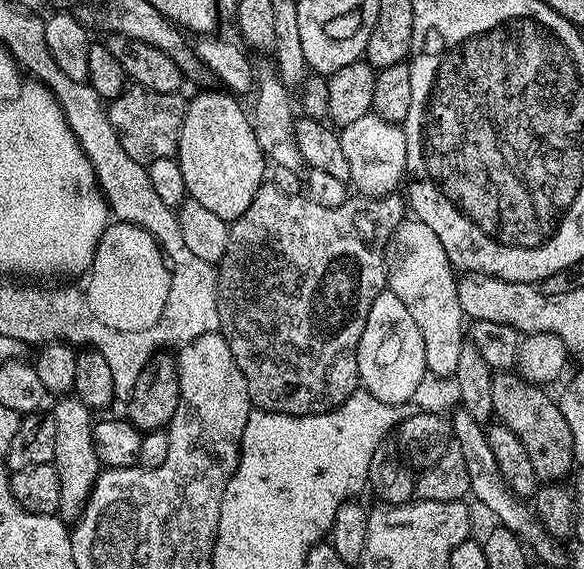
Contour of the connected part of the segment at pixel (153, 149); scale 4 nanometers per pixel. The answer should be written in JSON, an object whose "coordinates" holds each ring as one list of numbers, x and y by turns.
{"coordinates":[[129,86,117,100,107,105,110,126,114,126,118,142,122,142,122,150,126,150,134,162,147,166,158,158,175,157,186,107,185,97,182,97,174,92,155,92]]}

